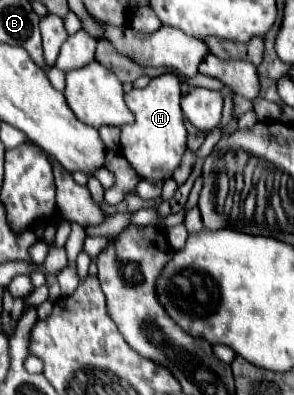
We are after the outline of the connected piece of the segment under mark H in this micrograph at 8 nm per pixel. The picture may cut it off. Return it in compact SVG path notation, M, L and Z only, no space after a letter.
M173 74L157 76L149 82L149 86L133 88L129 94L125 94L125 102L135 116L135 122L121 126L121 154L129 160L141 178L149 182L169 178L187 150L187 130L181 112L179 80Z

